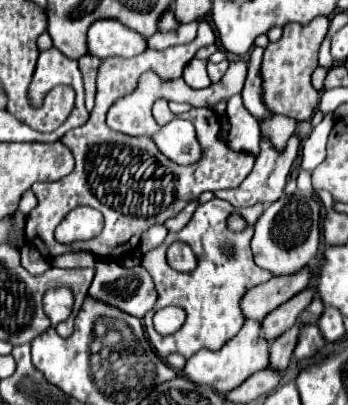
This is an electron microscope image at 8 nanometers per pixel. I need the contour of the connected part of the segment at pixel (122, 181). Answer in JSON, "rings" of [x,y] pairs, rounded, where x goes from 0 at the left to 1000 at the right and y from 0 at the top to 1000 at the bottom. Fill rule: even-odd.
{"rings":[[[578,47],[566,96],[543,111],[480,116],[468,126],[422,121],[382,143],[293,146],[279,185],[279,244],[256,299],[239,314],[204,319],[175,343],[193,363],[204,363],[204,378],[216,383],[216,417],[170,447],[95,457],[95,477],[112,486],[112,506],[83,526],[72,551],[72,580],[83,605],[106,610],[135,635],[158,635],[193,620],[256,615],[279,635],[336,640],[399,605],[405,575],[417,575],[440,556],[474,551],[486,536],[503,536],[509,526],[520,526],[520,516],[532,516],[532,506],[543,506],[543,496],[560,496],[578,477],[624,467],[675,467],[681,457],[693,457],[693,447],[727,422],[733,388],[716,378],[681,378],[647,348],[635,348],[635,338],[624,333],[624,279],[612,269],[549,269],[526,279],[526,294],[555,299],[566,319],[566,343],[589,368],[578,398],[543,412],[474,398],[474,383],[440,373],[440,348],[428,338],[422,343],[365,338],[353,328],[319,321],[305,306],[307,274],[325,259],[325,249],[394,220],[394,200],[411,180],[440,175],[468,200],[514,195],[526,185],[532,160],[560,141],[560,131],[578,116],[612,106],[618,106],[612,67],[601,62],[595,47]],[[221,506],[261,506],[296,526],[302,560],[290,580],[256,595],[216,595],[193,605],[164,600],[152,585],[158,560]]]}

